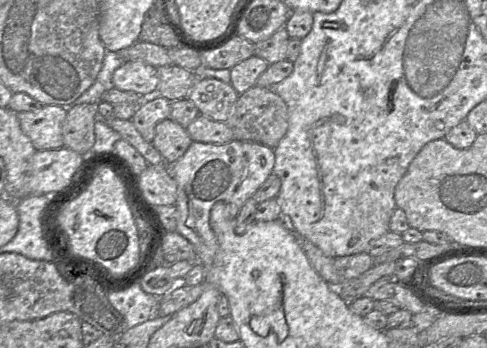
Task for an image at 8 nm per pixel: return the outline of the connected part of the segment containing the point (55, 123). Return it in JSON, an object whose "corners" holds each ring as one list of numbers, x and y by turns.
{"corners":[[42,105,40,109,16,113,22,131,36,151,64,147,63,122,68,109,57,105]]}

